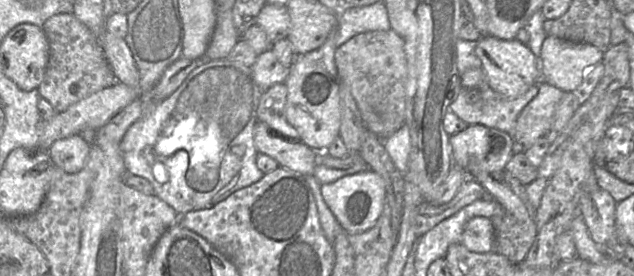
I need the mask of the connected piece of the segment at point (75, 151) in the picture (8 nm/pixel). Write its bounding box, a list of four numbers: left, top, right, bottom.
[48,134,90,174]

